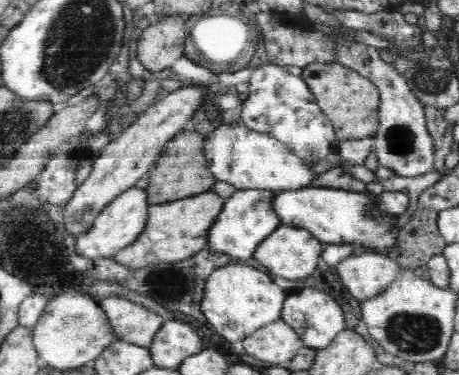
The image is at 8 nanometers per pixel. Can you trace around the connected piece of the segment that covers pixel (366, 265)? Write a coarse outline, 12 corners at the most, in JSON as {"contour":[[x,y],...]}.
{"contour":[[381,252],[332,267],[355,299],[374,298],[403,268]]}

